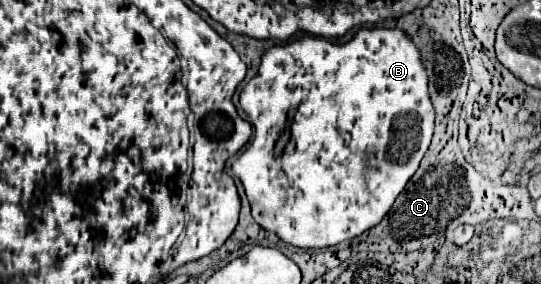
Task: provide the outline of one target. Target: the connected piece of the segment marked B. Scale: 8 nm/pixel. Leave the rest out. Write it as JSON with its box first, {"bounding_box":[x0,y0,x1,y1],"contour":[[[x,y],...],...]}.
{"bounding_box":[231,28,435,248],"contour":[[[361,28],[353,40],[344,44],[329,42],[321,37],[302,36],[283,46],[273,46],[271,50],[267,50],[261,56],[261,66],[259,66],[257,76],[251,78],[239,94],[239,104],[243,112],[247,114],[247,120],[253,126],[253,140],[251,140],[251,146],[231,166],[233,174],[241,180],[245,188],[255,222],[261,228],[277,234],[283,242],[297,246],[297,248],[335,246],[339,242],[353,240],[355,236],[377,226],[383,220],[383,216],[389,212],[389,208],[393,206],[395,198],[403,192],[405,184],[417,172],[419,162],[431,144],[435,110],[433,110],[427,88],[429,88],[429,76],[427,76],[425,64],[421,62],[421,52],[417,50],[417,46],[413,46],[413,40],[401,28]]]}

